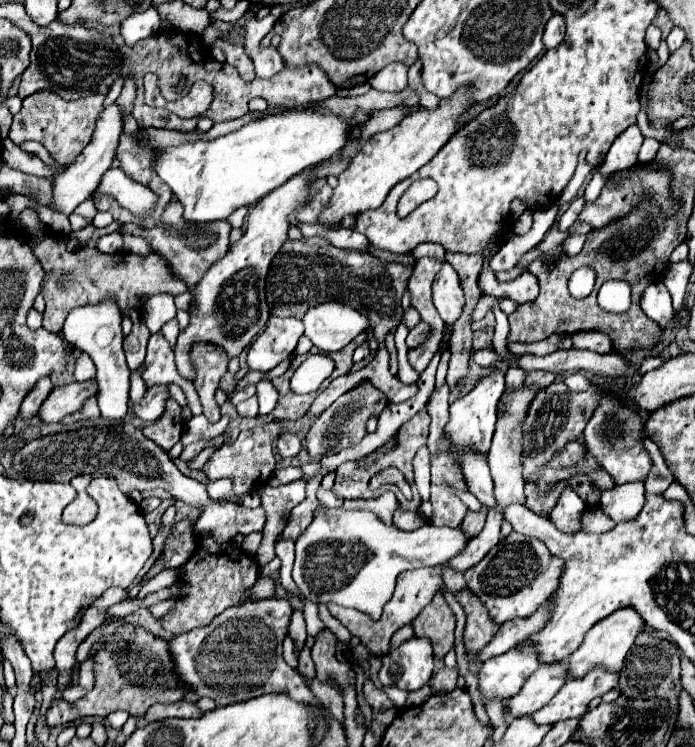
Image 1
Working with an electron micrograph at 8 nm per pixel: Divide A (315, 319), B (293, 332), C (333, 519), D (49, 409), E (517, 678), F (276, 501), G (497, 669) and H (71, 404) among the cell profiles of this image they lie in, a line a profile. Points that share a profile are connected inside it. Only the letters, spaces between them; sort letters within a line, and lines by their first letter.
A
B
C
D H
E G
F

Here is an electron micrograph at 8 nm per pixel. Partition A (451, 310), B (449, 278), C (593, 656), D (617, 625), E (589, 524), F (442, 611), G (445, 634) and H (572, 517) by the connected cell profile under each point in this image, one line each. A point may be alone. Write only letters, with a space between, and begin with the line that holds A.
A B
C D
E
F G
H

